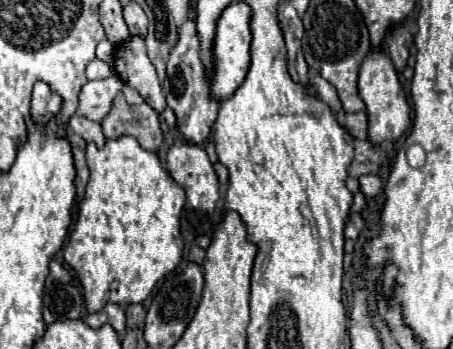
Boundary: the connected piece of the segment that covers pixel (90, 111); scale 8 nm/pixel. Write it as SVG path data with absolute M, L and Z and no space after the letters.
M118 77L86 81L80 89L80 107L76 113L100 123L104 115L110 111L114 95L122 91L122 87L124 83Z

